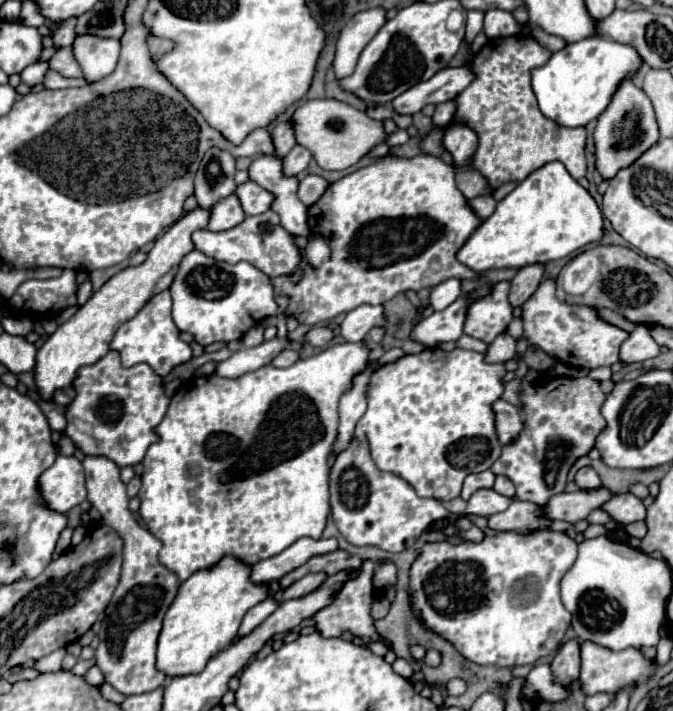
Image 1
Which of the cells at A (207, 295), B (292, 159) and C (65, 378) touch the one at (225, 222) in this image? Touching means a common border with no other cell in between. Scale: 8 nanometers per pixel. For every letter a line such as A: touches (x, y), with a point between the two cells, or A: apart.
A: apart
B: apart
C: touches (207, 218)

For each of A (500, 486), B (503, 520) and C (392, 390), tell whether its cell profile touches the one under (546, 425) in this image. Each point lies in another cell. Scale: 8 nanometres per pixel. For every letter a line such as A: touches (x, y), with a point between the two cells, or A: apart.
A: touches (510, 480)
B: touches (526, 503)
C: touches (497, 458)

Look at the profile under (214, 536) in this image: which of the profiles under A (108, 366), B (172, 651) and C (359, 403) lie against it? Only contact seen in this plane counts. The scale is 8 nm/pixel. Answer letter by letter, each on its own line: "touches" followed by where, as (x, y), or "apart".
A: touches (155, 432)
B: touches (217, 564)
C: touches (338, 405)

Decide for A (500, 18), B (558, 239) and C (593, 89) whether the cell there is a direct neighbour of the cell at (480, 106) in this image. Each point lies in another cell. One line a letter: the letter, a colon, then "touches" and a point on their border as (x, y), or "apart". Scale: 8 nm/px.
A: touches (504, 36)
B: touches (546, 164)
C: touches (537, 102)

